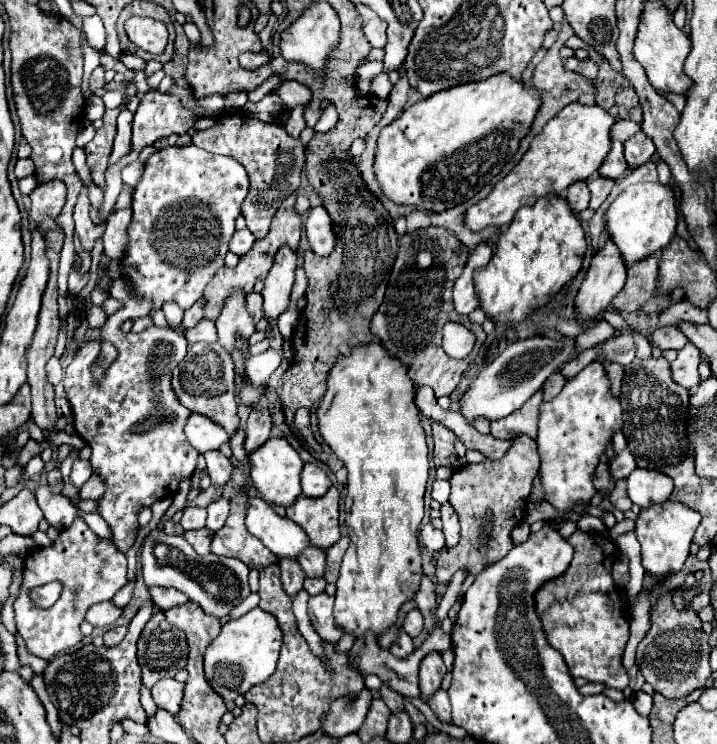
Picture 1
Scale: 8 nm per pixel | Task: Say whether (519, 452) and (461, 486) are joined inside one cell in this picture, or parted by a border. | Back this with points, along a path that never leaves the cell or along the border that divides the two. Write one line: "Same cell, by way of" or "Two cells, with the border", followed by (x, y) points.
Same cell, by way of (489, 476)

